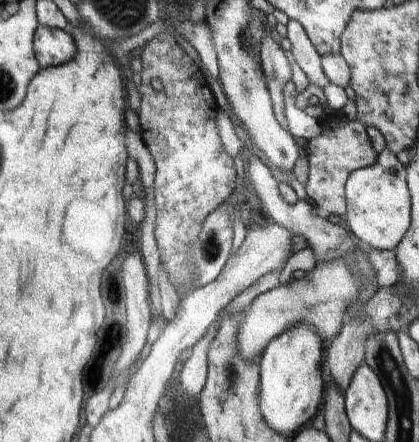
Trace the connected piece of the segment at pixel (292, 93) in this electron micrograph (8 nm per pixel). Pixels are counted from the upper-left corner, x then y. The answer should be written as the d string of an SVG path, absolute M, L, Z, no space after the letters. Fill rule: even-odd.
M292 81L284 86L283 104L287 130L296 140L306 139L310 141L322 133L320 120L311 118L304 110L300 110L296 106L298 94L299 92Z

